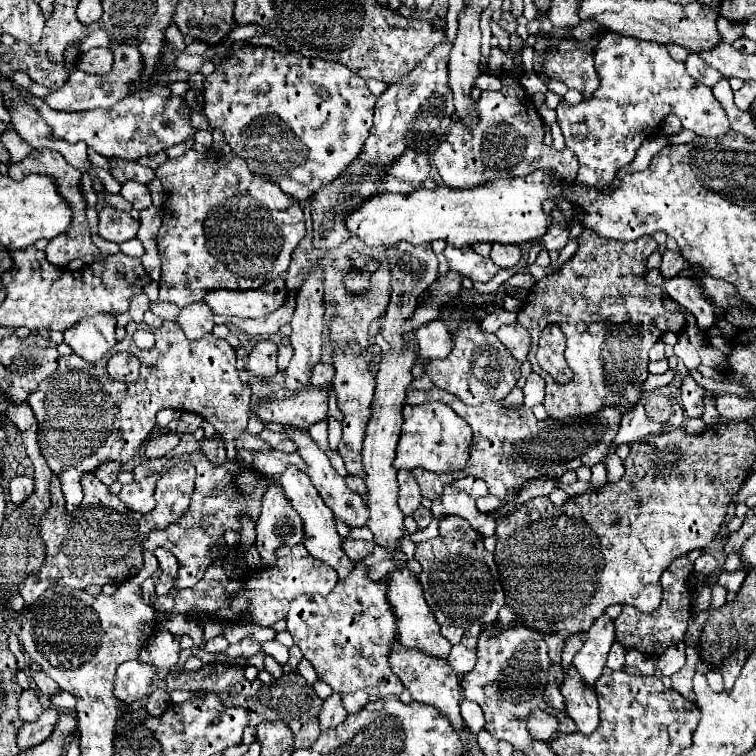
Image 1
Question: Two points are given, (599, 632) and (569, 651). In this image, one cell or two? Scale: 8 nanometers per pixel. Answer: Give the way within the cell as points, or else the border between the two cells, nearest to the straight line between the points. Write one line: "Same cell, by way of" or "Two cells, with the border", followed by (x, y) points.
Two cells, with the border (572, 666), (572, 661), (574, 660), (576, 653), (578, 653), (578, 651), (582, 649), (584, 643), (586, 642), (585, 632)

